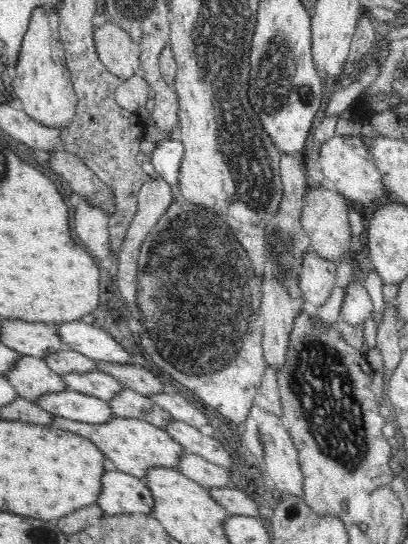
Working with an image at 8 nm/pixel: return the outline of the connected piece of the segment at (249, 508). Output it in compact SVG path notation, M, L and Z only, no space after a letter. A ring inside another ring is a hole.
M236 485L223 488L211 487L209 494L225 510L228 516L243 515L248 517L260 517L256 503Z

